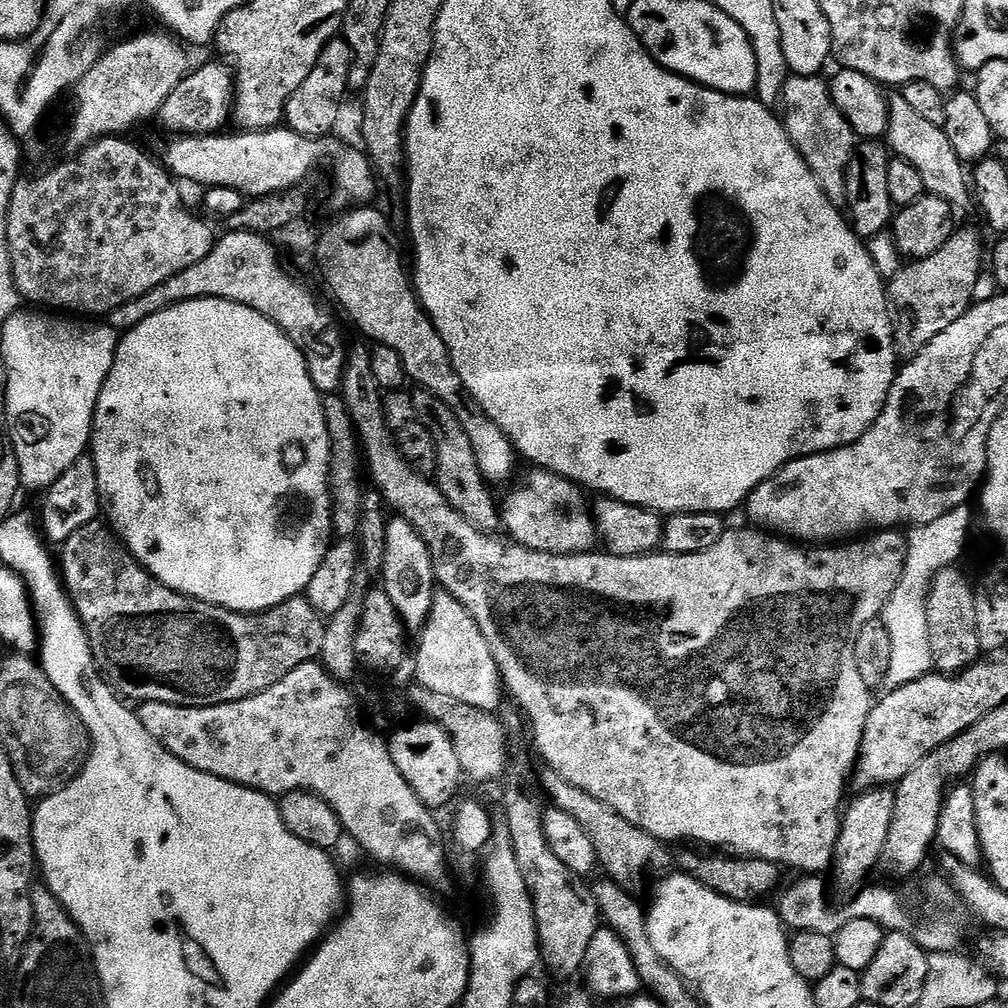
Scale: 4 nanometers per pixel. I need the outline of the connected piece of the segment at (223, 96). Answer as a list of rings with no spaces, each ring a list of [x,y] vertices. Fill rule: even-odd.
[[[227,63],[204,64],[201,68],[193,67],[178,86],[174,86],[174,94],[166,98],[158,113],[158,121],[164,128],[176,132],[172,134],[216,134],[224,128],[234,116],[236,103],[236,78],[233,69]]]

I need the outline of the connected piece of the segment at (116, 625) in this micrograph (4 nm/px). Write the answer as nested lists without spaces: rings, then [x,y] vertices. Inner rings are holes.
[[[104,522],[87,524],[86,526],[82,526],[82,530],[70,534],[70,538],[62,545],[62,552],[64,552],[62,572],[66,577],[66,584],[69,589],[75,590],[79,586],[80,580],[89,580],[92,583],[94,591],[104,592],[104,608],[108,611],[109,618],[112,619],[108,624],[108,629],[104,632],[104,656],[108,659],[108,672],[106,668],[106,676],[114,685],[115,691],[129,701],[136,700],[135,702],[143,702],[145,700],[153,700],[154,702],[162,702],[163,704],[177,704],[183,708],[209,708],[215,704],[238,702],[239,700],[250,698],[254,694],[258,694],[278,682],[282,682],[282,678],[286,678],[286,674],[298,670],[298,666],[313,663],[319,657],[322,650],[325,621],[322,619],[321,614],[311,605],[311,602],[303,595],[292,596],[290,599],[282,601],[278,606],[255,614],[231,612],[229,608],[220,608],[216,604],[208,604],[205,600],[195,600],[192,596],[183,596],[181,592],[170,590],[165,584],[154,579],[128,553],[128,547],[124,544],[124,541]]]

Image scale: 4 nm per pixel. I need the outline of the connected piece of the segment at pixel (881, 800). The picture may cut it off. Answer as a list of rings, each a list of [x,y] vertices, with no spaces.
[[[888,786],[869,788],[859,793],[852,805],[843,809],[840,821],[840,843],[836,845],[836,858],[830,876],[836,879],[840,892],[855,894],[869,883],[868,872],[872,872],[883,861],[886,837],[890,835],[890,822],[894,822],[895,791]]]

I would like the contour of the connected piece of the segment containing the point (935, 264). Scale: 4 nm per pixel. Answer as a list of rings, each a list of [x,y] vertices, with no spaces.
[[[964,228],[953,231],[952,236],[938,250],[938,254],[930,254],[930,258],[925,260],[913,260],[905,263],[900,269],[900,273],[893,280],[887,281],[886,291],[888,293],[888,302],[890,311],[894,317],[894,331],[896,333],[896,354],[900,358],[911,358],[917,356],[921,350],[946,326],[958,322],[962,314],[966,314],[968,309],[974,303],[972,295],[976,292],[976,283],[980,280],[980,263],[986,260],[986,248],[980,245],[980,236],[972,228]]]

